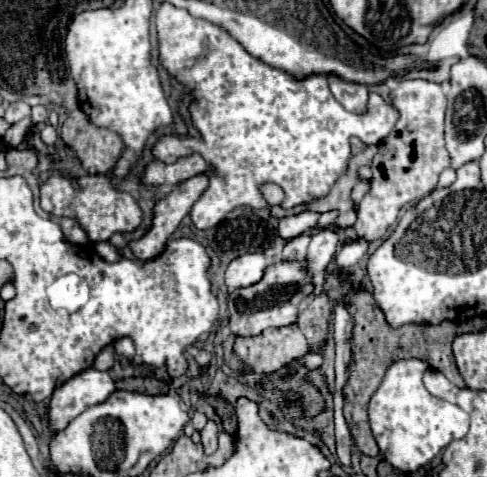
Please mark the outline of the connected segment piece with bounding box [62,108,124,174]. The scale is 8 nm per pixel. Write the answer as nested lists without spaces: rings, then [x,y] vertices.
[[[80,108],[64,120],[62,140],[72,148],[88,174],[106,174],[124,150],[124,142],[116,132],[92,126]]]

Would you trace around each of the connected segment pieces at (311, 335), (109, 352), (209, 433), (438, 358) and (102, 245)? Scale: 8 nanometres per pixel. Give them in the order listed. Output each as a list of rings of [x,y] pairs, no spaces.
[[[322,292],[318,294],[310,306],[300,314],[298,318],[298,328],[306,336],[310,348],[322,350],[326,340],[328,340],[328,322],[332,314],[332,302],[330,298]]]
[[[106,346],[106,348],[96,356],[94,368],[96,368],[96,370],[110,370],[112,364],[114,364],[114,346]]]
[[[208,422],[206,426],[204,426],[204,430],[200,432],[200,436],[202,436],[202,446],[204,446],[204,452],[206,454],[214,454],[216,452],[216,424],[214,422]]]
[[[352,286],[350,292],[344,296],[346,306],[356,306],[354,312],[354,328],[352,328],[352,364],[348,366],[348,382],[344,386],[344,418],[348,422],[348,428],[352,432],[352,438],[356,440],[358,448],[368,456],[378,456],[378,444],[372,436],[366,406],[370,396],[376,392],[378,384],[384,378],[386,368],[400,360],[400,358],[420,358],[426,360],[434,370],[442,372],[452,384],[458,388],[466,388],[466,382],[462,380],[454,354],[452,354],[452,340],[456,338],[456,326],[454,322],[444,320],[438,326],[416,326],[408,324],[402,328],[392,328],[386,324],[382,310],[374,304],[374,298],[370,292],[364,292],[360,286]]]
[[[98,242],[94,248],[106,262],[116,262],[116,258],[120,258],[120,252],[110,242]]]

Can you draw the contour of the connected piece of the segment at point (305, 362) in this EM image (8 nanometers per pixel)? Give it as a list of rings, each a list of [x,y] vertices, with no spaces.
[[[308,352],[304,358],[300,358],[298,362],[290,364],[290,366],[306,366],[306,368],[320,368],[322,364],[322,354],[320,352]]]

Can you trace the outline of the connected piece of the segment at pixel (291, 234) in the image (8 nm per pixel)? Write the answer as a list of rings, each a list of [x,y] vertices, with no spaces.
[[[302,212],[300,216],[288,216],[288,218],[282,218],[280,224],[278,224],[278,234],[280,238],[284,240],[290,240],[290,238],[296,238],[304,232],[308,232],[312,228],[312,224],[318,220],[320,214],[312,214],[312,212]]]

